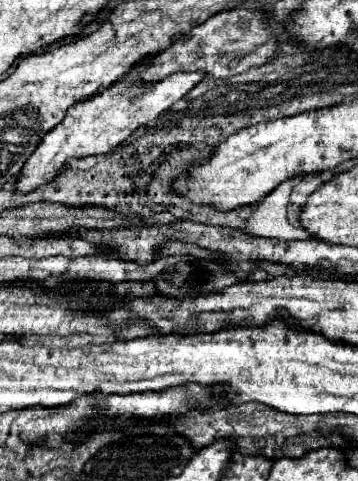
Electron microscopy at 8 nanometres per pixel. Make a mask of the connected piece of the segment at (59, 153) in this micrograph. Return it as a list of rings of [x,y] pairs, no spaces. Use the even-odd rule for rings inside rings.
[[[178,72],[148,86],[146,84],[138,86],[136,82],[124,80],[112,84],[110,88],[106,88],[96,96],[90,96],[74,104],[72,108],[68,108],[64,120],[44,136],[44,142],[40,142],[40,146],[32,152],[32,156],[24,164],[24,170],[16,178],[16,192],[32,192],[42,184],[52,182],[52,178],[56,178],[56,174],[60,174],[74,158],[110,154],[116,146],[128,140],[134,130],[154,122],[176,100],[186,96],[202,78],[204,72],[182,72],[182,74]]]

